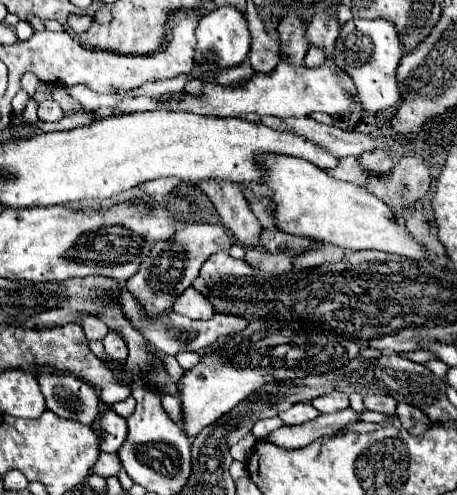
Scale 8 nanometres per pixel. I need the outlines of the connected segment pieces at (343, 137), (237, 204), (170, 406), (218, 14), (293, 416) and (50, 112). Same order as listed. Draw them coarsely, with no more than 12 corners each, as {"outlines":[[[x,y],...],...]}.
{"outlines":[[[263,117],[263,125],[315,141],[335,157],[381,147],[373,137],[345,133],[311,117]],[[209,179],[199,187],[221,223],[247,249],[263,227],[239,185]],[[167,395],[161,399],[163,409],[181,425],[181,401]],[[235,7],[195,29],[193,63],[217,73],[245,63],[251,35]],[[295,403],[279,413],[285,425],[299,425],[319,417],[311,403]],[[53,99],[39,103],[41,121],[63,119],[61,107]]]}

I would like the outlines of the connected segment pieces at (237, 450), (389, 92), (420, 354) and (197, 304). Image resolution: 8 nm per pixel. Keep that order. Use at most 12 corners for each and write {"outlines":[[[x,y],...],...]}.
{"outlines":[[[249,433],[231,447],[235,461],[247,463],[257,439]],[[349,19],[333,51],[367,113],[399,105],[393,23]],[[418,350],[399,353],[405,358],[425,364],[431,359],[437,359],[429,351]],[[189,287],[173,311],[189,319],[211,319],[215,309],[207,297]]]}

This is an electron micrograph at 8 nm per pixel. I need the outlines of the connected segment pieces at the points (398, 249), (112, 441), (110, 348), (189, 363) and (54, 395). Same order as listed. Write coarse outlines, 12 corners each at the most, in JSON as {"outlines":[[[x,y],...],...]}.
{"outlines":[[[263,157],[279,231],[425,259],[363,187]],[[113,409],[99,419],[99,449],[117,453],[127,437]],[[109,331],[103,339],[105,353],[115,361],[127,359],[127,343]],[[177,353],[181,369],[191,369],[199,363],[201,353]],[[69,375],[37,379],[49,411],[93,425],[97,397]]]}

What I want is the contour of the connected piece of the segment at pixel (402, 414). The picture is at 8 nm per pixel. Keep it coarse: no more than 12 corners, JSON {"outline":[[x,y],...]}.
{"outline":[[407,403],[397,405],[397,417],[411,435],[423,435],[431,421]]}

